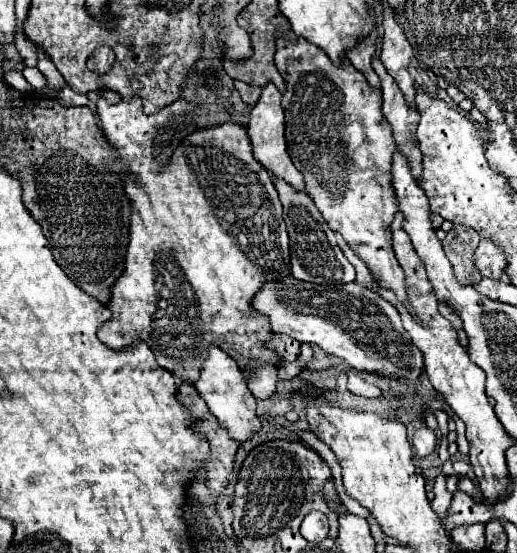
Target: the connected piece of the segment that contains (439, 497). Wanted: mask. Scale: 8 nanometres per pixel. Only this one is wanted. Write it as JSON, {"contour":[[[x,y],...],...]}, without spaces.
{"contour":[[[444,474],[439,475],[434,482],[434,500],[430,503],[432,509],[440,518],[444,518],[452,501],[452,494],[446,489],[446,478]]]}

